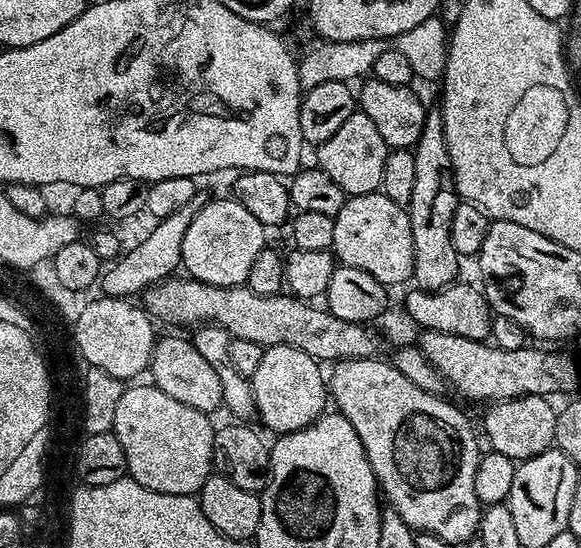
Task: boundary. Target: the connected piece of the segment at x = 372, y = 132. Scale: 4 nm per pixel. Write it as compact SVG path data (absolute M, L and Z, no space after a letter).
M356 110L348 122L344 122L344 126L340 126L340 130L328 138L328 142L317 145L316 164L326 171L336 186L343 188L347 197L363 196L381 189L387 151L384 138L380 138L380 130L376 130L376 122L372 122L368 114Z

